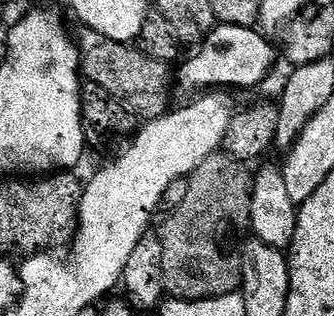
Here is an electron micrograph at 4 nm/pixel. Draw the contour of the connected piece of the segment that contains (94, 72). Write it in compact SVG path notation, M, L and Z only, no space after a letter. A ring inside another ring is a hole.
M86 27L80 30L79 37L77 33L79 68L86 80L97 83L97 87L105 87L125 111L133 111L135 118L143 123L156 121L172 108L173 69L168 62L153 59L126 41L114 41Z

